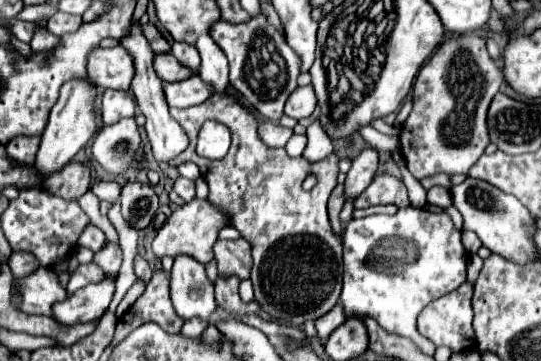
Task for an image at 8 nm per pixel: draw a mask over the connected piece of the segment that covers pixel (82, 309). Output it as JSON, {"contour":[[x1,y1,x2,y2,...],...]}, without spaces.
{"contour":[[105,275,99,283,83,287,53,307,53,317,61,325,89,323,99,319,115,293,117,275]]}

